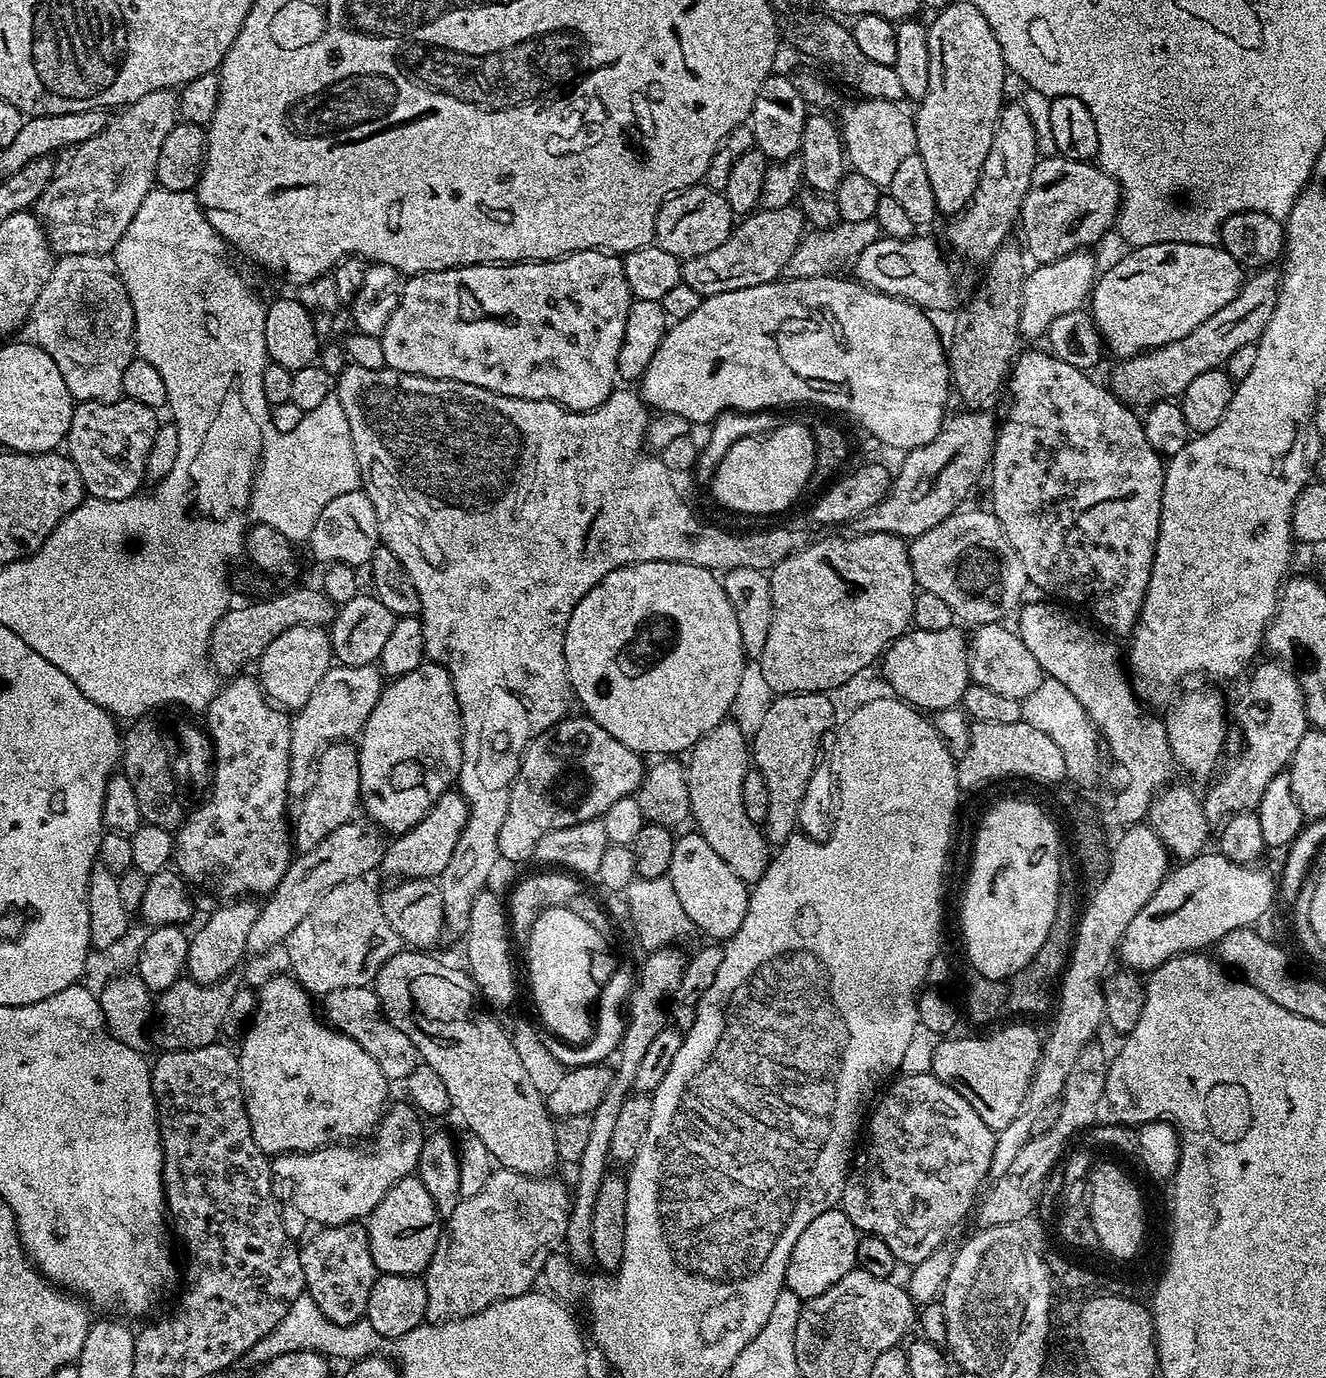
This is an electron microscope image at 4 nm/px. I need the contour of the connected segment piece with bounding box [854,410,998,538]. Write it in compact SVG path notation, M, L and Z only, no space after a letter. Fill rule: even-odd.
M964 410L961 416L949 415L940 432L926 446L918 446L894 472L888 493L864 515L854 521L857 533L894 534L901 538L915 538L934 530L938 522L950 518L972 492L980 475L989 471L992 451L996 445L998 420L988 410Z

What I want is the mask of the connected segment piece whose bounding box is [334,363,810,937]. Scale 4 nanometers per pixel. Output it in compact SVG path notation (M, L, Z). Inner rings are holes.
M349 363L348 367L344 369L342 375L335 377L334 380L334 395L338 398L338 402L342 402L342 410L346 410L346 422L350 422L350 438L352 439L352 445L354 446L356 461L360 467L362 488L374 502L374 510L378 514L380 539L383 547L394 550L398 562L402 562L406 574L410 574L410 582L414 582L414 590L418 590L418 598L420 599L419 618L424 627L425 657L427 657L427 659L433 664L442 665L442 667L444 667L450 674L450 678L454 682L454 692L458 698L458 706L460 707L460 717L462 718L462 766L460 767L458 791L460 795L464 797L464 801L468 803L468 821L462 830L462 834L458 838L458 846L454 846L454 854L450 854L450 866L446 866L446 870L442 870L442 874L438 877L440 897L442 898L442 906L444 910L444 926L449 937L463 937L465 933L467 933L468 927L470 926L470 910L474 907L474 898L478 898L478 894L489 887L488 879L491 878L492 871L495 870L496 864L498 865L498 861L500 860L500 851L498 850L498 830L502 830L502 821L506 818L508 789L512 787L512 784L516 780L516 775L520 769L520 760L523 758L524 752L528 748L528 744L535 738L535 736L542 734L547 730L547 728L554 726L560 720L565 719L565 717L569 715L570 709L568 709L568 699L571 701L574 693L572 691L572 683L568 680L568 667L566 666L564 643L566 642L566 626L570 622L570 614L574 614L574 606L578 606L578 602L582 602L582 598L586 598L586 594L590 594L590 590L594 590L594 586L598 586L598 582L602 582L602 578L606 578L606 574L610 574L622 566L630 566L631 564L637 564L638 562L686 562L687 564L693 564L694 566L708 568L711 572L717 574L723 574L730 570L738 570L739 568L771 573L772 569L778 566L778 562L790 558L790 554L799 552L800 549L806 547L810 542L810 536L807 536L807 534L800 528L764 528L761 532L727 532L724 528L715 528L712 524L703 524L703 522L692 513L691 506L684 504L682 497L660 497L660 492L672 492L675 490L676 484L672 481L675 480L674 473L670 470L666 470L666 466L661 462L659 455L649 454L646 451L646 437L648 435L650 409L648 405L645 404L643 395L641 395L639 391L633 390L633 392L631 392L628 388L631 387L617 387L610 395L608 395L606 402L602 402L602 406L598 406L594 410L590 410L589 412L570 412L561 404L555 404L549 400L523 400L522 398L510 398L509 396L503 396L502 394L494 394L490 390L482 390L482 386L470 386L466 382L454 382L453 380L431 380L425 376L411 376L405 372L395 372L393 368L387 366L382 369L366 369L362 365ZM396 520L402 527L404 527L406 535L412 536L416 532L416 540L396 540Z

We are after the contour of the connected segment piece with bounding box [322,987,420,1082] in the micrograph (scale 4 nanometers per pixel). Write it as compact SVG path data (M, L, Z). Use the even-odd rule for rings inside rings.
M344 987L329 992L323 999L325 1019L333 1027L354 1038L374 1060L390 1082L405 1081L420 1063L420 1055L406 1034L388 1020L381 1010L380 1000L371 987Z

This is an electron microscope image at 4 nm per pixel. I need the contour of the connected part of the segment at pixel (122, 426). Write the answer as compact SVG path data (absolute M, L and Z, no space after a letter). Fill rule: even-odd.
M121 398L114 402L79 401L72 409L66 455L78 466L88 496L103 500L129 500L146 484L146 458L154 446L157 409Z

